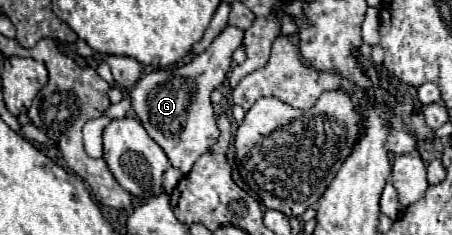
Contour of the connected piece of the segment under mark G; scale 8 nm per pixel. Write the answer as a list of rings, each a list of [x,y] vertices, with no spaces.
[[[226,26],[220,36],[210,44],[208,50],[198,54],[184,66],[152,70],[144,74],[130,90],[132,108],[138,120],[146,128],[148,136],[160,144],[170,164],[182,174],[192,170],[192,164],[206,152],[212,152],[220,130],[216,126],[214,108],[210,102],[210,92],[220,86],[232,64],[232,52],[242,44],[244,30],[236,26]]]

